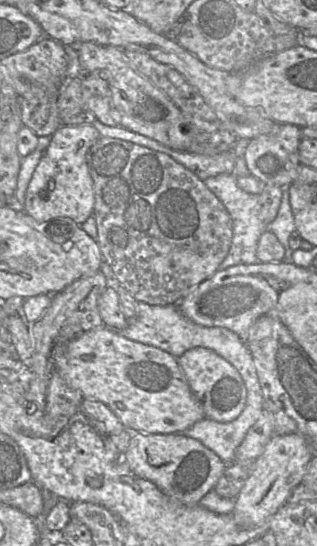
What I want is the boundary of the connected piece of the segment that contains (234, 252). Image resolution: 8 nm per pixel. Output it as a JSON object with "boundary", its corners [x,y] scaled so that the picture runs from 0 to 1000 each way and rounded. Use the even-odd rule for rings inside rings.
{"boundary":[[[691,319],[640,332],[653,344],[703,372],[735,408],[735,434],[716,469],[691,487],[691,495],[754,484],[808,484],[811,451],[823,430],[842,423],[842,412],[820,401],[820,357],[763,348],[748,337],[738,319]]]}

